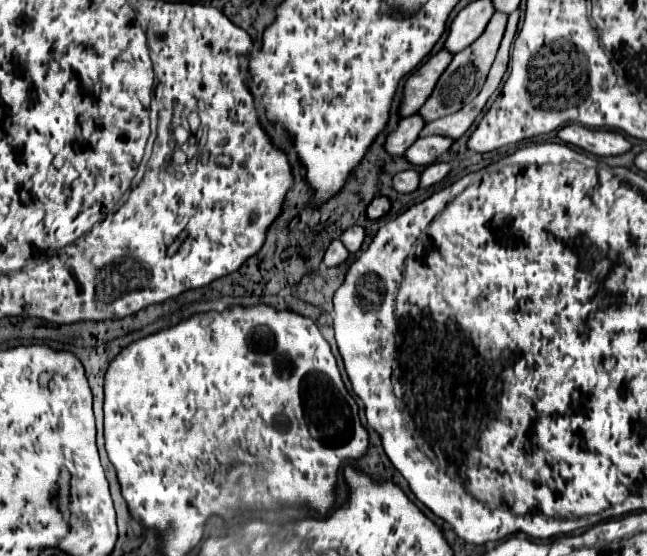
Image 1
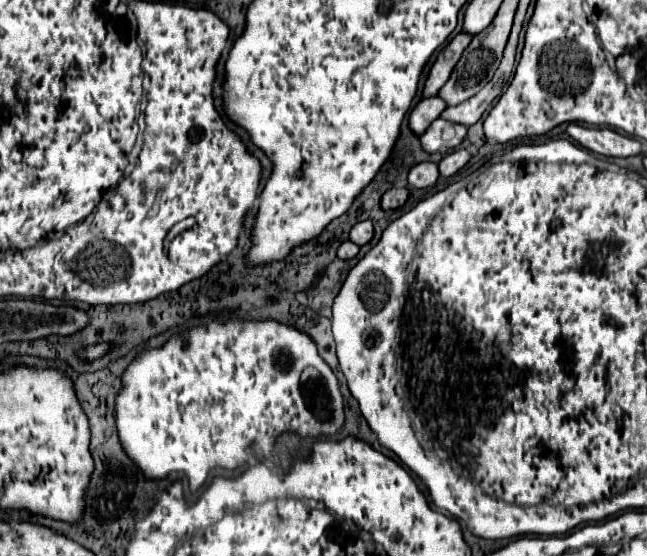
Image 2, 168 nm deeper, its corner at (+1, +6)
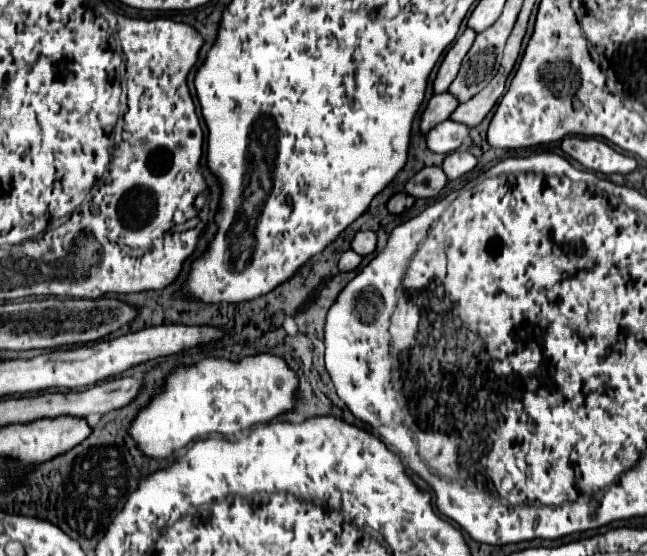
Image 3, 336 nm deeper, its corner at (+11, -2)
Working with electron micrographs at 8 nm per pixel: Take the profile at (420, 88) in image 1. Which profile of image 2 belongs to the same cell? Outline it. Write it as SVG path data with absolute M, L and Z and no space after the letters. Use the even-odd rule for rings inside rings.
M457 34L435 58L429 74L427 74L427 80L425 80L425 86L423 86L423 98L431 98L439 92L439 88L447 82L453 66L457 64L457 60L461 58L461 52L467 48L467 44L471 42L471 36L467 34Z

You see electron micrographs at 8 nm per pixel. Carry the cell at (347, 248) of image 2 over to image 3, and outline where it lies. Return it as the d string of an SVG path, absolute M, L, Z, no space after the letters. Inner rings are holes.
M347 250L347 252L341 256L341 260L339 260L339 270L341 270L341 272L351 272L351 270L355 270L355 268L361 264L361 260L363 260L363 256L359 256L359 254L353 252L353 250Z

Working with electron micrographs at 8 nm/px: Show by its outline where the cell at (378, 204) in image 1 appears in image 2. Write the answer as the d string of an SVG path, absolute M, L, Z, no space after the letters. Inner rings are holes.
M391 188L383 194L381 198L381 208L383 210L393 210L393 208L399 208L401 204L405 204L409 192L405 188Z

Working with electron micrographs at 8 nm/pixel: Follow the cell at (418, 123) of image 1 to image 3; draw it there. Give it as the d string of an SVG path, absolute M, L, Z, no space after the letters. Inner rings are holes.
M451 92L435 94L421 116L421 132L427 134L433 126L437 126L439 122L445 122L457 106L459 106L459 100Z

